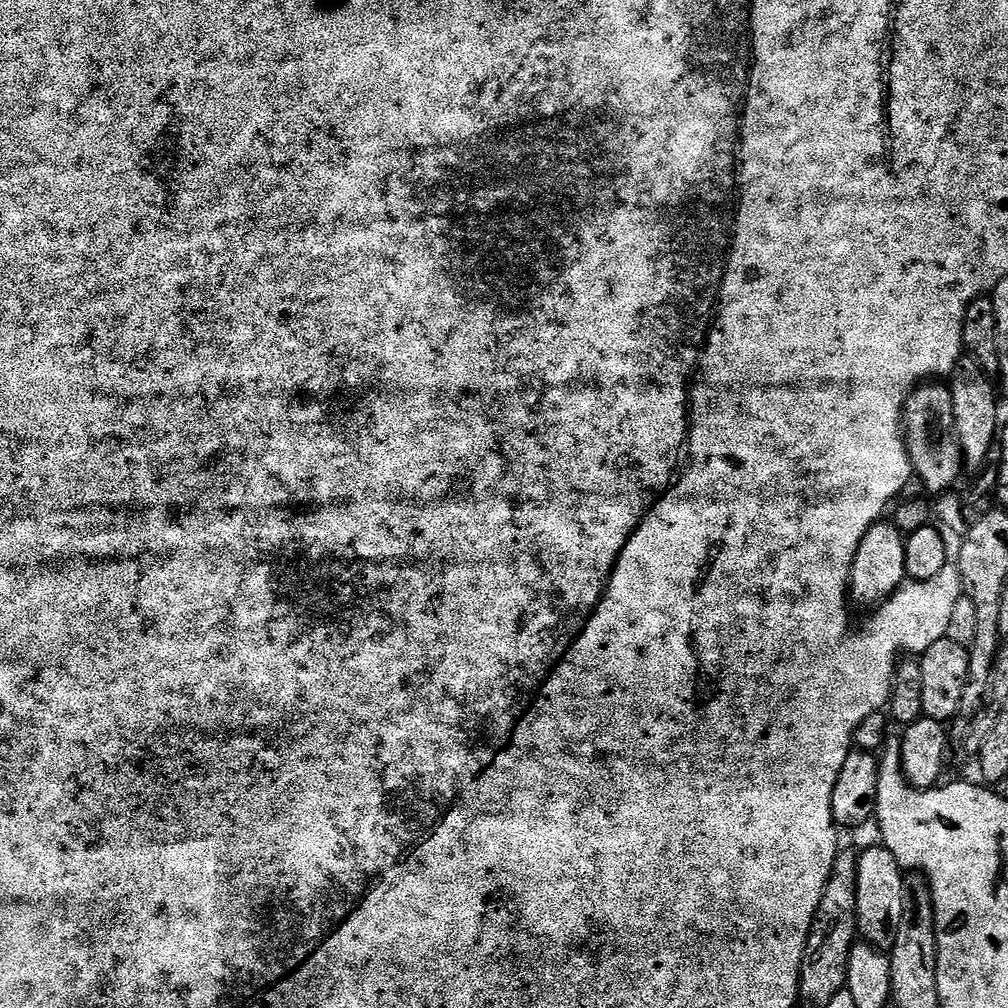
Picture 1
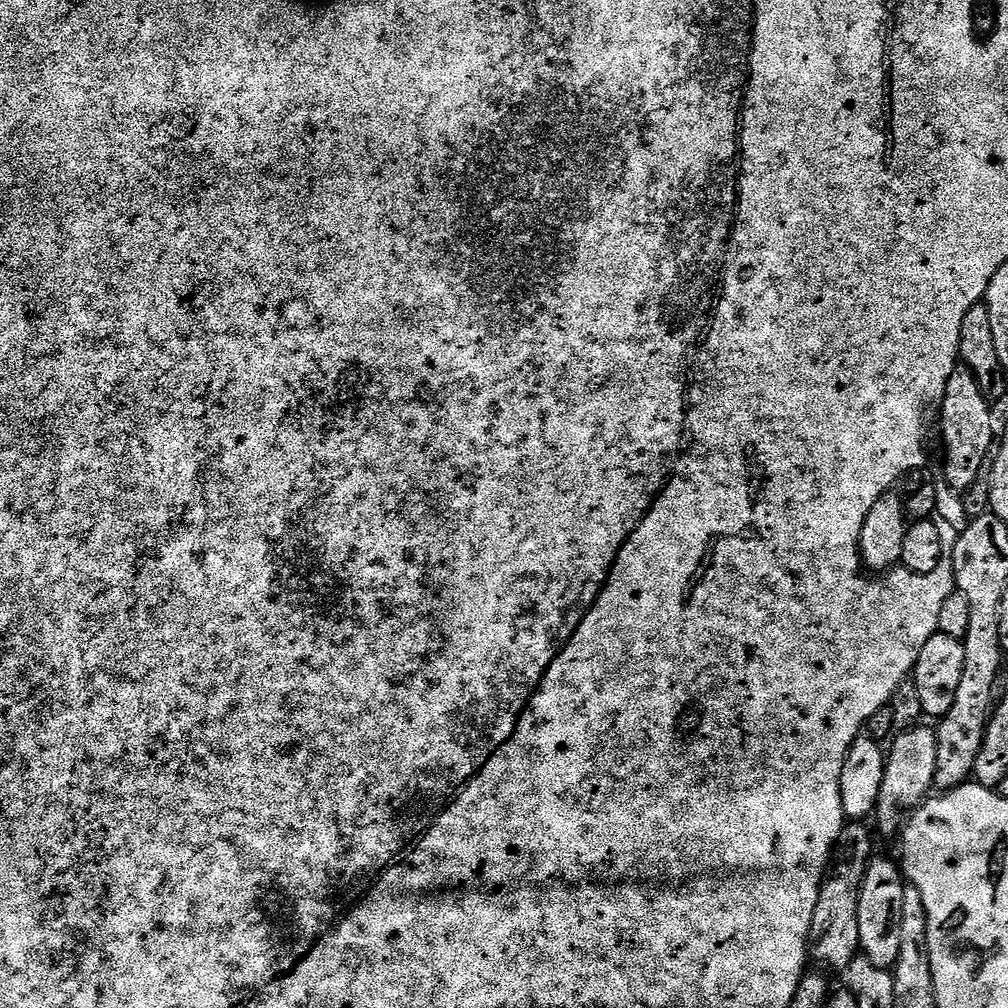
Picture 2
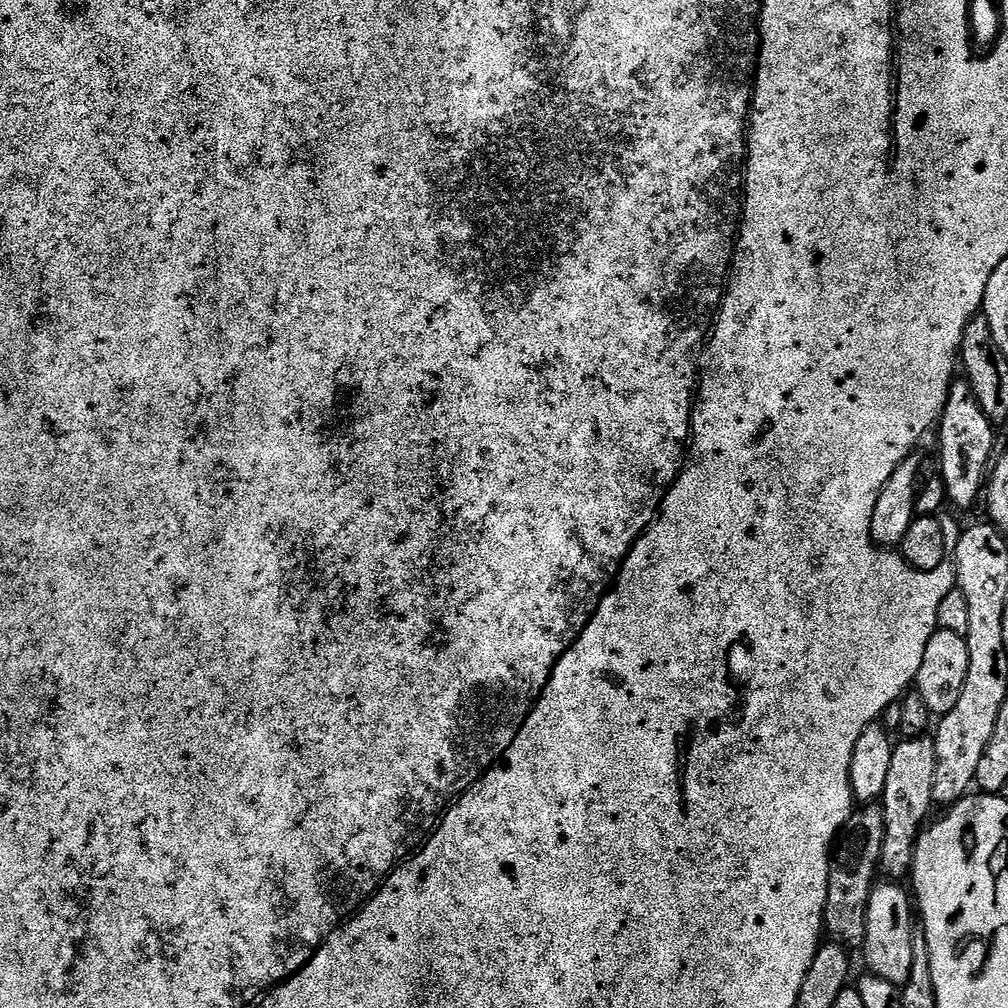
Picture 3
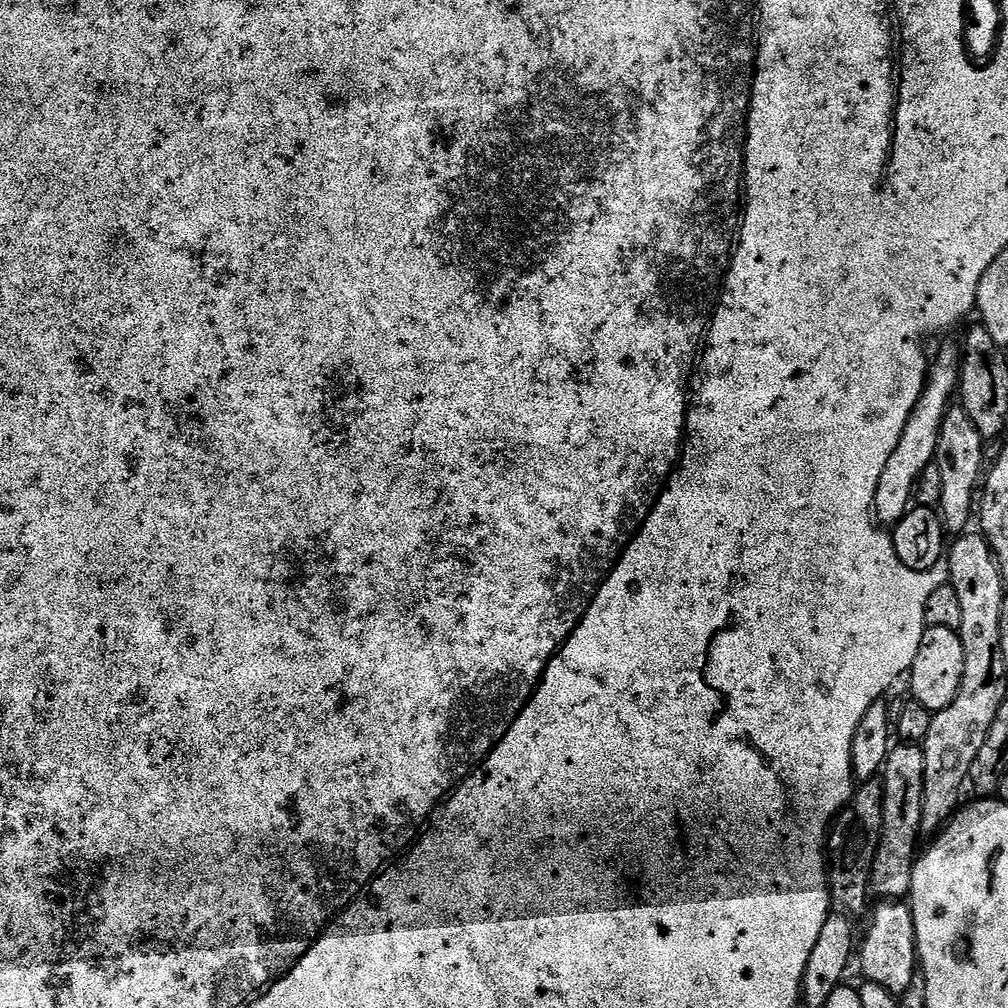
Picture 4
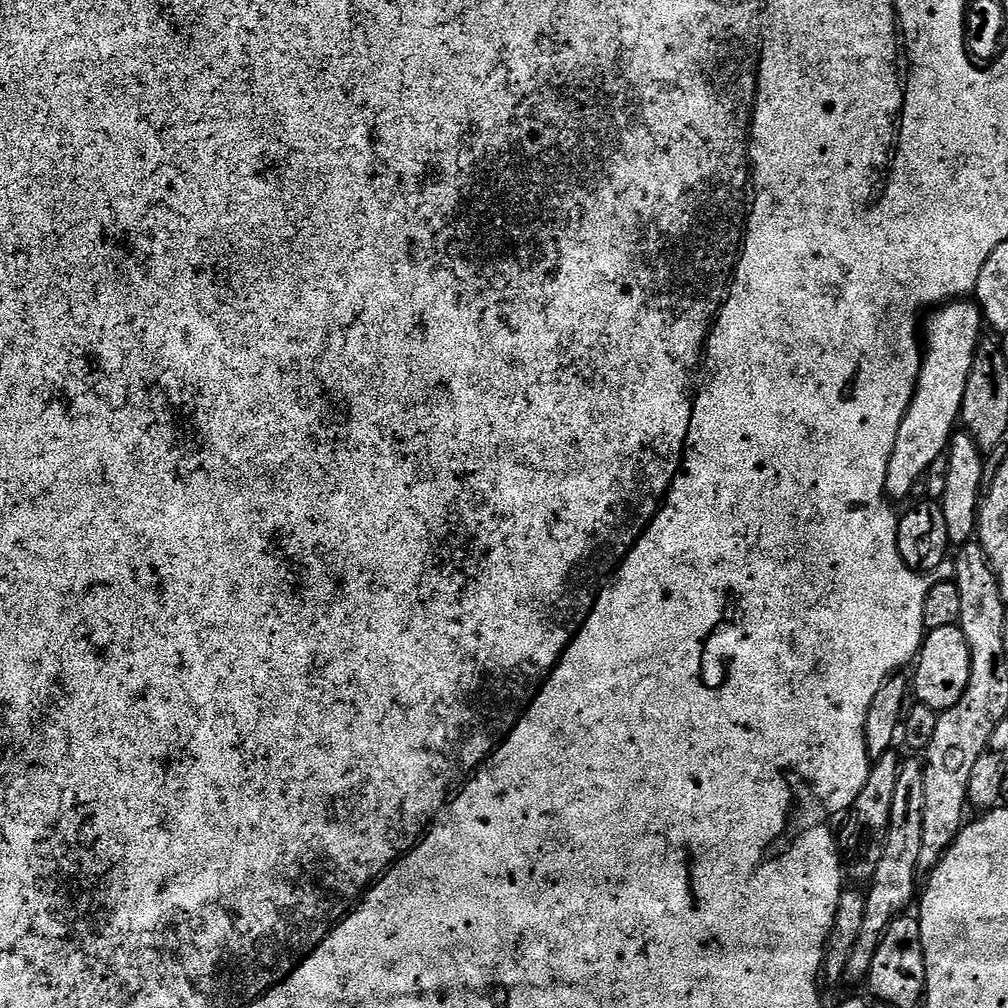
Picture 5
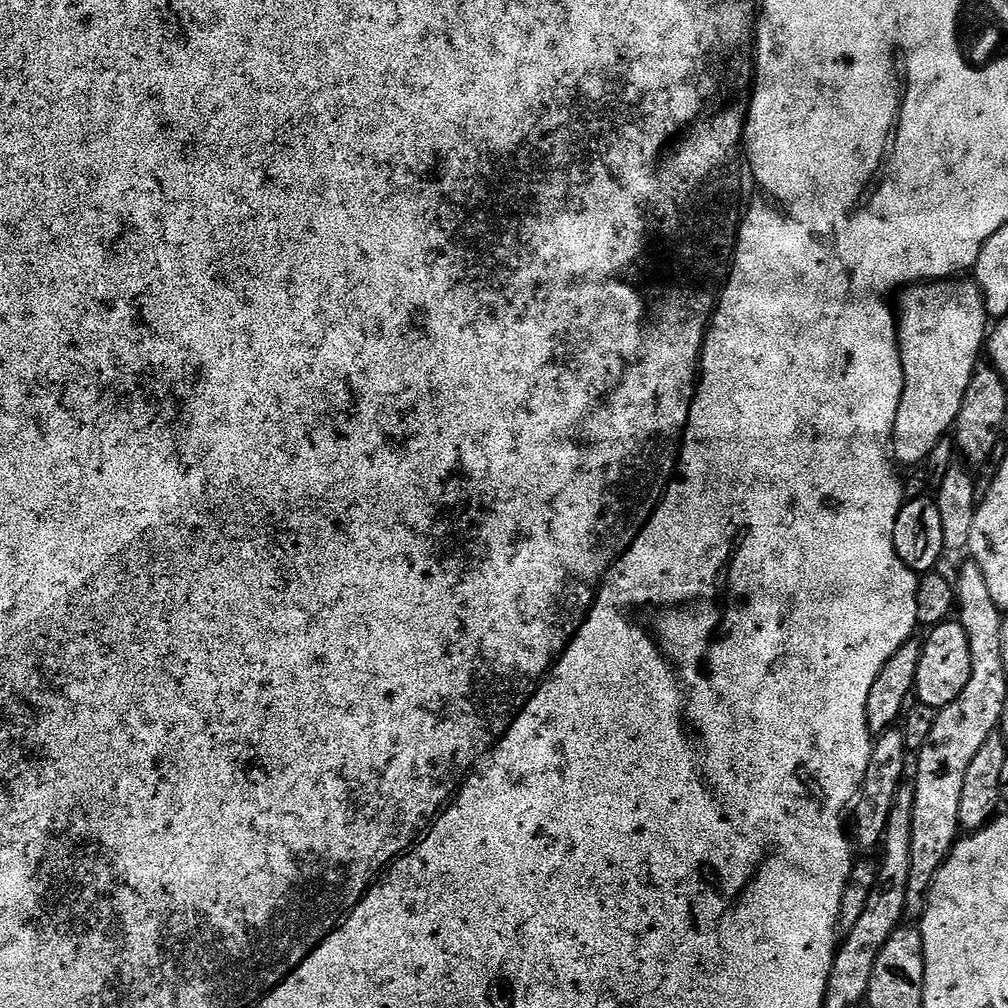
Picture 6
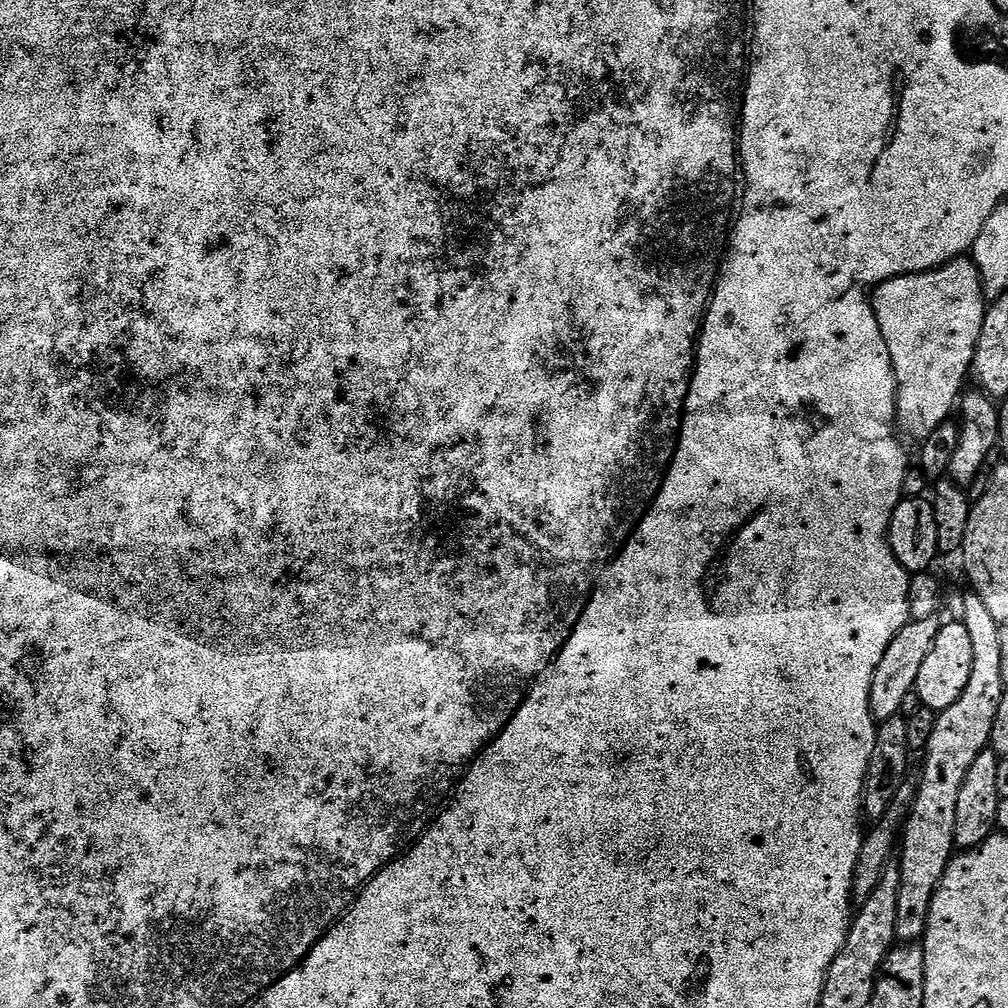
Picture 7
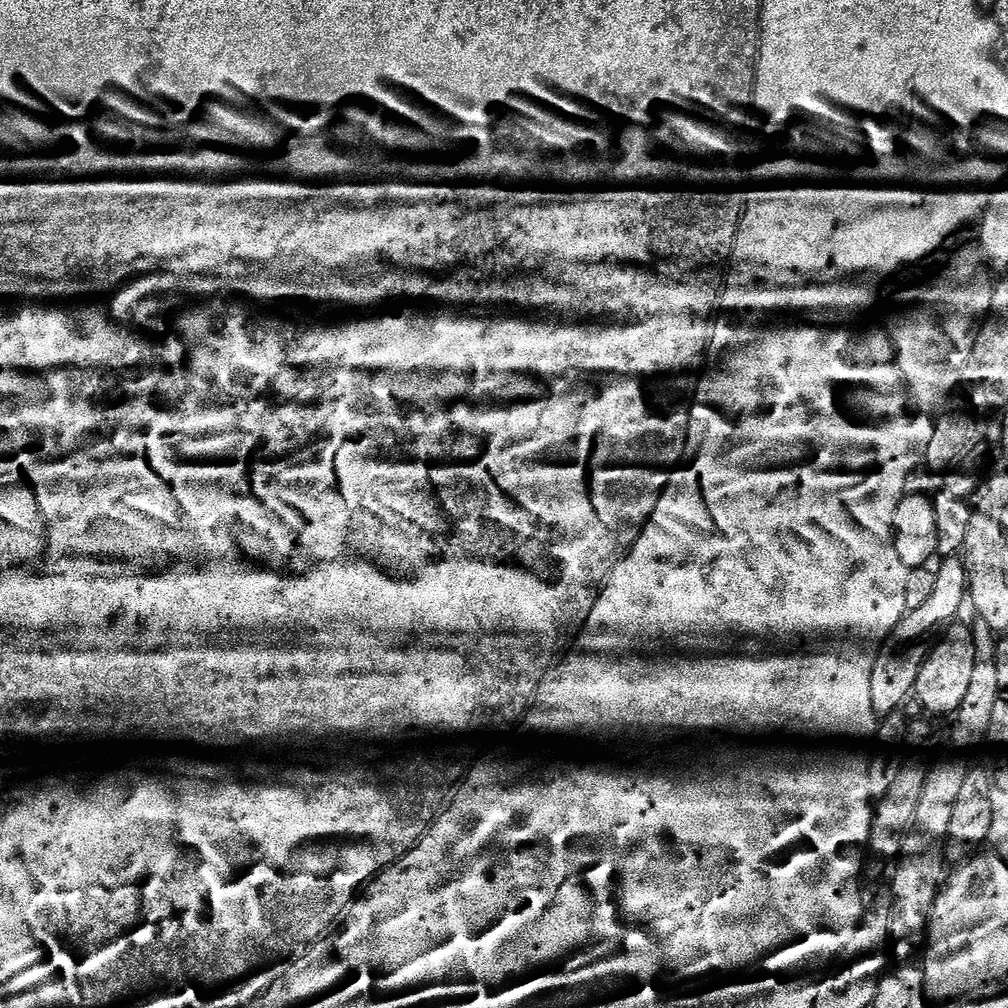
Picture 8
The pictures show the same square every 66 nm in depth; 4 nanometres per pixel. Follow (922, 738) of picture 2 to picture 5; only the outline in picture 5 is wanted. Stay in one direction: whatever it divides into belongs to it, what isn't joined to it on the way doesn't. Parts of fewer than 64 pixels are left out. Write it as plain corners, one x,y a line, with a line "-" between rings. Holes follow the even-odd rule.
916,758
914,760
903,761
900,769
900,777
898,778
898,786
894,790
894,800
892,802
892,823
888,825
888,839
884,841
884,850
880,853
880,861
871,869
872,889
867,889
864,905
866,906
866,914
864,915
864,925
860,931
858,942
854,946
854,950
848,959
847,975
867,977
870,962
874,962
874,954
876,947
880,945
880,937
884,935
884,931
888,925
905,911
904,908
908,903
913,903
914,897
918,892
918,884
916,888
916,872
918,873
918,850
922,850
922,810
924,809
924,769
921,761

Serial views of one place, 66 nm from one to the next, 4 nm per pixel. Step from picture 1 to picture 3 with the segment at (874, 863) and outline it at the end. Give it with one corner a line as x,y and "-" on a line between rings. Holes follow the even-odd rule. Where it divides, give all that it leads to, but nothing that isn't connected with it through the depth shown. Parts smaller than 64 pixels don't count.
896,882
877,883
868,899
866,914
866,934
862,951
868,963
867,971
878,978
886,978
886,982
897,986
904,985
910,978
910,966
913,965
914,904
909,893
899,888

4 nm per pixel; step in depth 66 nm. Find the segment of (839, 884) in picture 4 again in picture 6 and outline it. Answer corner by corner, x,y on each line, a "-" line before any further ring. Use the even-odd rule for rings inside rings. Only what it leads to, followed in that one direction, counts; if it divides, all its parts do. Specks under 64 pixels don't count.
889,730
875,737
872,757
868,759
868,769
850,812
850,840
857,853
868,854
871,848
879,849
885,839
888,821
892,819
892,808
896,805
896,795
902,790
900,779
904,776
904,756
906,749
903,731

